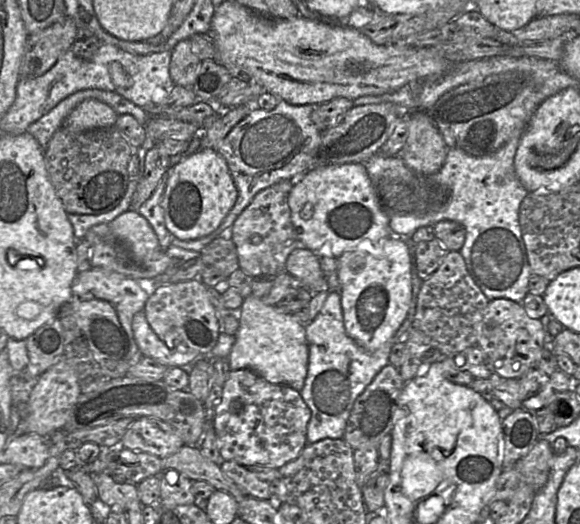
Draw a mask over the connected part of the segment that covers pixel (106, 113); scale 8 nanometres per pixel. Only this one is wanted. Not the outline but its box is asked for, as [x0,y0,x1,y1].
[63,99,118,132]

